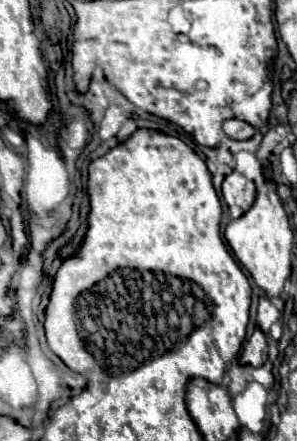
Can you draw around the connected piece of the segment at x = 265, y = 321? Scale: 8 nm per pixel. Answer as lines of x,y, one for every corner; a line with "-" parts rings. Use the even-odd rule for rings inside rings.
260,296
260,306
258,306
258,320
256,320
256,324
258,324
258,328
266,334
266,336
270,336
270,326
274,324
274,322
278,322
280,320
280,312
272,306
272,302
270,302
270,298
266,298
266,296

